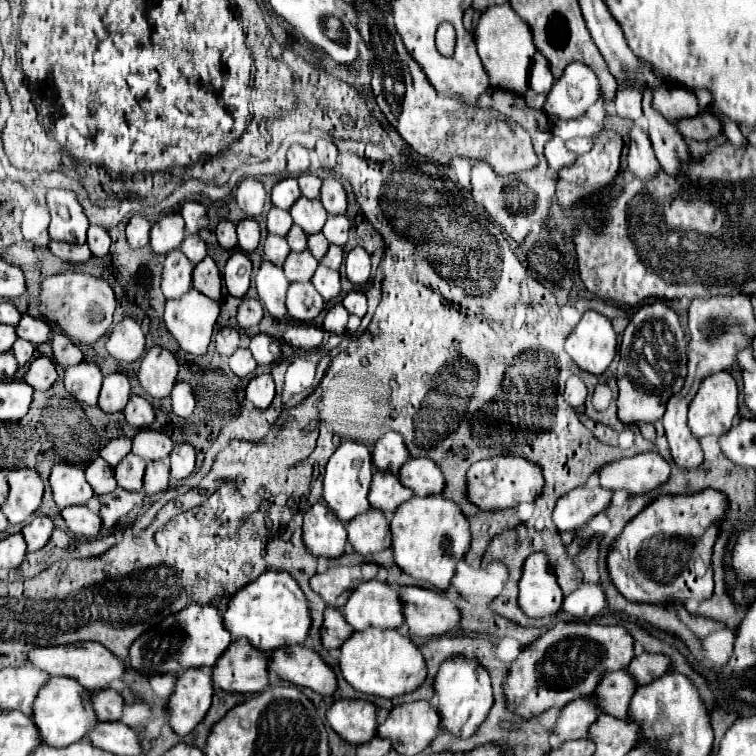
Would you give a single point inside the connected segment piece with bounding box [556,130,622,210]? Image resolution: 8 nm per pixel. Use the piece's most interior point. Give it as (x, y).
(591, 171)

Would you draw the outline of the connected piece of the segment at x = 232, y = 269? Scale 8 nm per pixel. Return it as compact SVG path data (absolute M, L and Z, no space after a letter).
M234 252L222 272L224 286L230 296L234 298L244 298L248 288L250 288L250 272L252 272L252 262L244 252Z

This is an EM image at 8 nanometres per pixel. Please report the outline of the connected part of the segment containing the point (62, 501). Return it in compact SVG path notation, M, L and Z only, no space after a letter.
M68 464L52 466L50 486L52 486L52 498L60 510L74 504L86 504L94 496L90 484L84 478L84 470Z

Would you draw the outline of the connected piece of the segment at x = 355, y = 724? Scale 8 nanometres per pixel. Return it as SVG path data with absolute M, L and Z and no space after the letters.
M336 700L326 720L344 742L364 744L376 736L376 712L376 706L366 700Z

